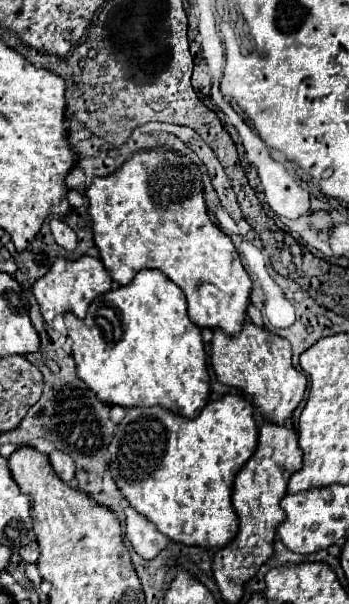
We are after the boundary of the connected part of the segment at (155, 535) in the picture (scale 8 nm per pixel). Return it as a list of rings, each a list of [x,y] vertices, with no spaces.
[[[123,501],[123,513],[127,515],[125,531],[133,549],[145,561],[155,559],[169,545],[169,539],[163,533],[159,533],[155,525],[151,525],[151,521],[147,521],[141,513],[137,513],[127,501]]]

